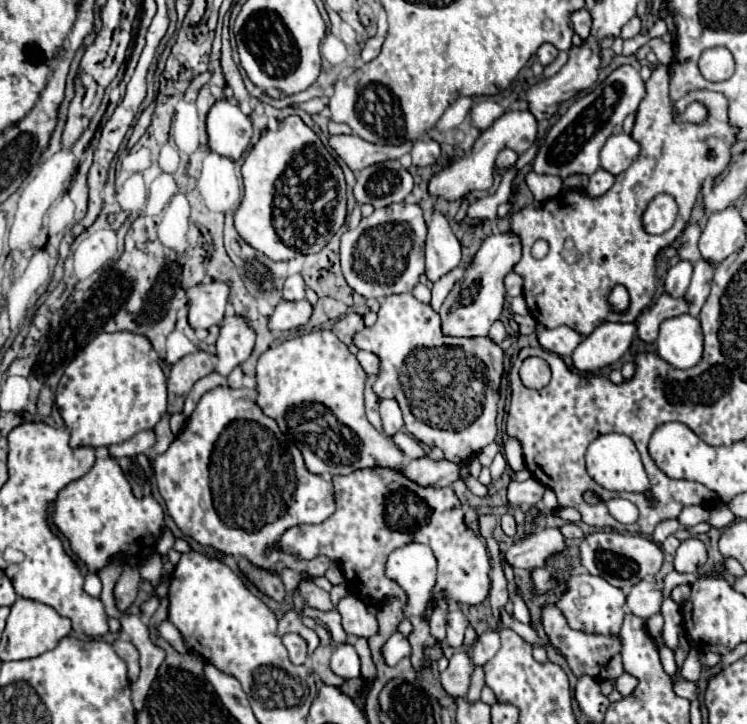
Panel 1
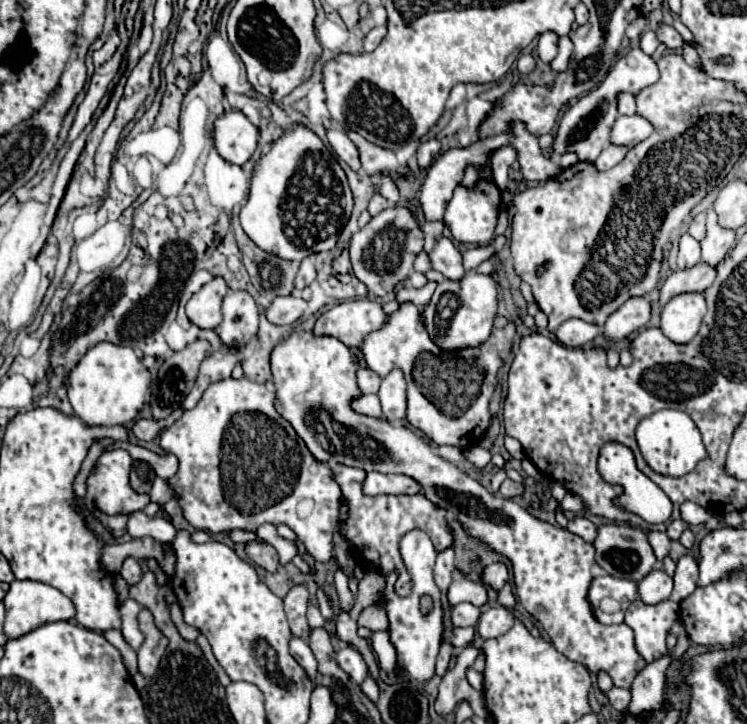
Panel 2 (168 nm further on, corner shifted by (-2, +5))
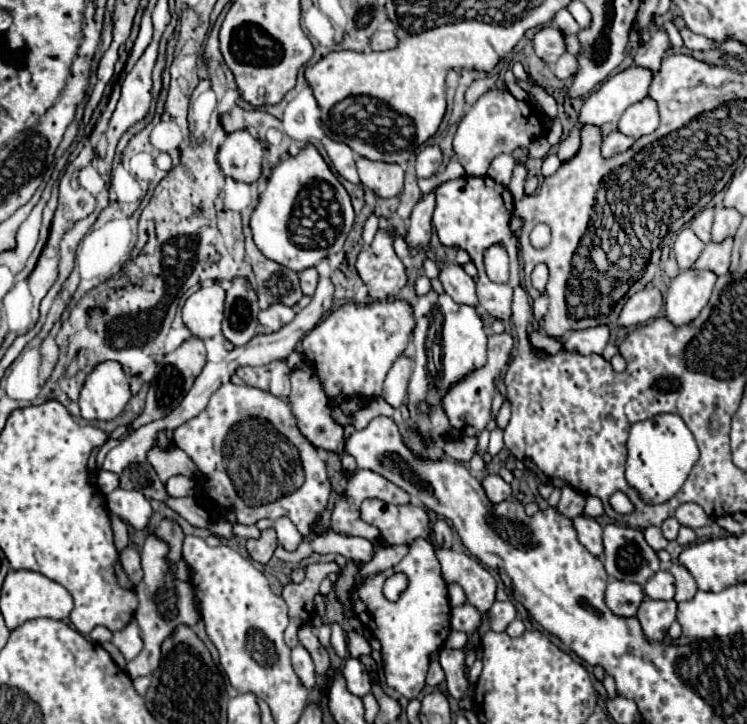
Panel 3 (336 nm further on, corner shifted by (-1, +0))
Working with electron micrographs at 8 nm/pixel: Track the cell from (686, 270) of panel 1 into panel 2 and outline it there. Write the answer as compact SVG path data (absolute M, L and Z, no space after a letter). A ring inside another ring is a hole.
M684 234L680 238L680 252L678 252L678 270L692 268L700 262L700 242L696 242L692 236Z

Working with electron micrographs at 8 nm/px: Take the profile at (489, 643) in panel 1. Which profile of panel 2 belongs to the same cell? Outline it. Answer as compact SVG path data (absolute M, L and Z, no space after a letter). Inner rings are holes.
M494 606L480 616L478 632L482 640L498 638L498 636L504 636L512 628L512 622L514 622L512 612L508 612L504 606Z

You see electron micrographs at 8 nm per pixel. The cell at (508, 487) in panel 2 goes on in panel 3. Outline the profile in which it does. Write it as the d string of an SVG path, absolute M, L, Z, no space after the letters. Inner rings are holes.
M487 475L481 481L481 485L483 485L489 501L493 501L493 503L501 503L511 497L511 487L499 475Z

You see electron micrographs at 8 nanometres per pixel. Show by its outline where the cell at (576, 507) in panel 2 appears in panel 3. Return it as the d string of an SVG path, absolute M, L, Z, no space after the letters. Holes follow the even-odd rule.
M587 497L585 515L589 515L589 517L599 517L599 515L603 515L603 503L601 503L597 497Z

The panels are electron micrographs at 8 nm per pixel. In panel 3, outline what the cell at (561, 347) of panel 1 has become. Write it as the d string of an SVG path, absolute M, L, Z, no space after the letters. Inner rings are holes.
M597 325L591 329L571 331L563 341L565 341L565 351L569 353L581 353L581 355L601 353L609 341L609 329L605 325Z

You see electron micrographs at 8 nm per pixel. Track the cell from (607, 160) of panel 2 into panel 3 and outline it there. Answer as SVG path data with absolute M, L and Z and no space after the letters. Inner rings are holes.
M611 131L605 141L603 141L603 147L601 147L601 153L603 157L613 157L617 153L623 153L627 151L631 145L635 143L635 137L629 137L629 135L623 135L621 131Z

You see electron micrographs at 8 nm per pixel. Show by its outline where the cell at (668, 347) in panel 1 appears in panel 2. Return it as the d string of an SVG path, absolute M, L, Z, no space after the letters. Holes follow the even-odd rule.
M680 294L674 296L662 308L660 330L674 344L688 344L702 326L706 314L706 302L702 294Z

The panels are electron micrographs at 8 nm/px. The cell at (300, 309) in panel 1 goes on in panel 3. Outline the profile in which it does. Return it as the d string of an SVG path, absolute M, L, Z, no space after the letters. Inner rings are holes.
M275 303L269 309L261 311L257 315L257 321L263 325L263 333L275 333L277 329L281 329L289 321L293 321L293 317L295 317L295 311L291 307Z

